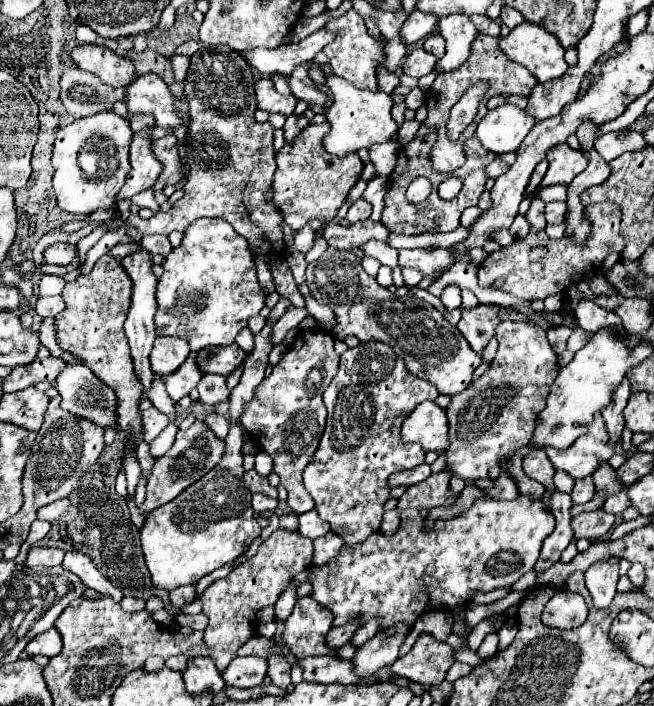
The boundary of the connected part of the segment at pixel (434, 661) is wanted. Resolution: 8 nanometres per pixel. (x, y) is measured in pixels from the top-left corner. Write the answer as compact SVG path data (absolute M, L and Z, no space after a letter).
M422 633L410 653L392 663L392 673L432 687L446 679L454 661L454 649L448 643L436 641L430 633Z

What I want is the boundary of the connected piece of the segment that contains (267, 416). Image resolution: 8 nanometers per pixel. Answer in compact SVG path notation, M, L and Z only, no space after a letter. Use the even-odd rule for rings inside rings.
M326 329L300 331L282 361L254 389L252 401L244 405L240 415L248 435L274 459L274 471L280 477L280 485L288 491L288 505L298 515L314 509L314 501L302 485L302 471L312 461L324 431L326 407L322 403L322 393L336 375L338 361L334 337Z

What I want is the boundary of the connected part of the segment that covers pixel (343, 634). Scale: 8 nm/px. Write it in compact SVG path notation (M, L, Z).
M346 623L342 627L332 627L330 633L326 633L326 645L330 645L330 649L336 649L336 647L346 645L350 641L350 637L354 635L356 627L358 625L354 625L354 623L350 623L350 625Z

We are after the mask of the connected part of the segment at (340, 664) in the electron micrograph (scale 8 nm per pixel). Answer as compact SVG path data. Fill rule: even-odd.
M332 655L296 659L296 663L302 667L302 677L304 677L306 681L354 685L356 679L358 679L358 677L354 675L352 661L336 659L336 657L332 657Z

